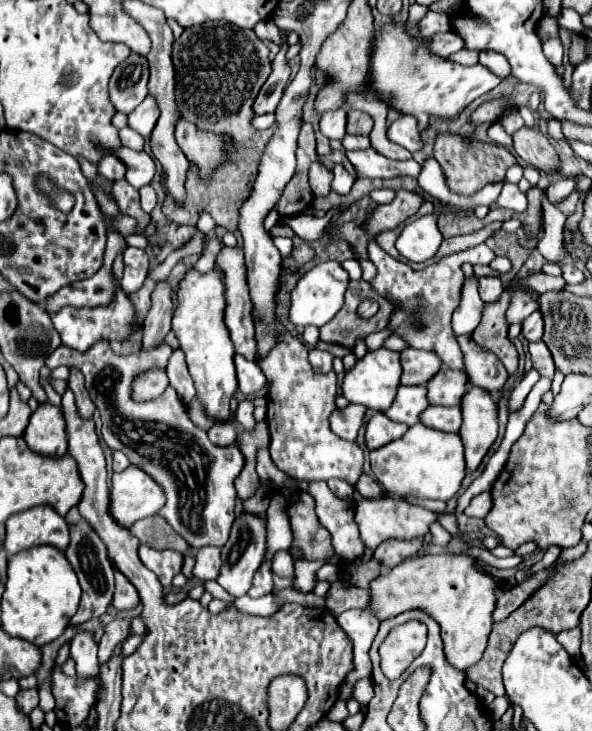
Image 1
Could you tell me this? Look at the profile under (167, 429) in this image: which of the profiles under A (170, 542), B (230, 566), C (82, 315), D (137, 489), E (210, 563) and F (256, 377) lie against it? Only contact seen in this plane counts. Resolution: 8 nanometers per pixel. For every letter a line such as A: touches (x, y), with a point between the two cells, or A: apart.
A: touches (175, 531)
B: touches (229, 533)
C: touches (86, 350)
D: touches (154, 481)
E: touches (208, 545)
F: apart

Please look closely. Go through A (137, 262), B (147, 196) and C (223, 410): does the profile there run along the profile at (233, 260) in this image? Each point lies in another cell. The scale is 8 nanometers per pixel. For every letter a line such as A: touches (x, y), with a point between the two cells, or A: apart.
A: apart
B: apart
C: touches (225, 307)

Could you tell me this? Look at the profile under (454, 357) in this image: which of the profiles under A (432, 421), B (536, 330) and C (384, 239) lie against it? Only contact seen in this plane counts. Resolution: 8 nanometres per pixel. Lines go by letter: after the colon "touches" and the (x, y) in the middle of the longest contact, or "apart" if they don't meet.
A: apart
B: apart
C: touches (379, 244)

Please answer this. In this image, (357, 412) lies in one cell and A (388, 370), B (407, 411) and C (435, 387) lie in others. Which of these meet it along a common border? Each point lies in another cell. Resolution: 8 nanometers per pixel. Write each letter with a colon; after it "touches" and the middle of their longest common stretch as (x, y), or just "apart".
A: touches (359, 404)
B: apart
C: apart

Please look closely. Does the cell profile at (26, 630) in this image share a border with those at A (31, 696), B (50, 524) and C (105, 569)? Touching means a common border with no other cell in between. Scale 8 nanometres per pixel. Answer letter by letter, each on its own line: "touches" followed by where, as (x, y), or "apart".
A: apart
B: touches (38, 546)
C: touches (78, 583)

